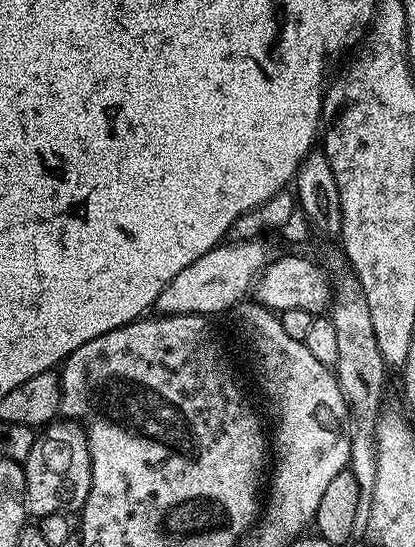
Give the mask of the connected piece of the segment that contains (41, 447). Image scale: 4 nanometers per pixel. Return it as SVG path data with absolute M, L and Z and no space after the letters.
M75 425L55 426L48 426L41 437L36 438L33 449L29 449L29 457L21 464L25 477L23 504L28 516L35 521L50 515L82 512L91 488L91 454L84 432Z

